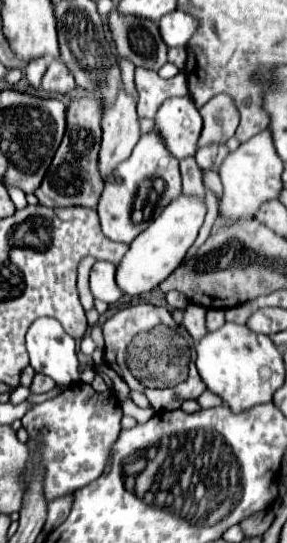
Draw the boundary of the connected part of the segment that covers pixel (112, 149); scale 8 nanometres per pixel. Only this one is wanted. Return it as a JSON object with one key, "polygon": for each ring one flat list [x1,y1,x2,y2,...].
{"polygon":[[121,88,115,106,103,112,103,142,99,152,99,172,103,178,109,178,115,168,131,156,135,144,141,138,135,104,137,102]]}

